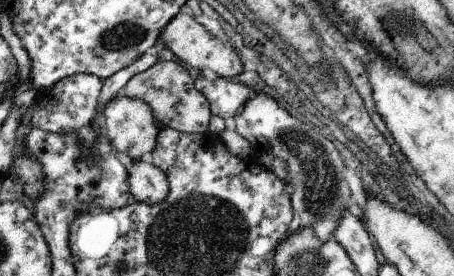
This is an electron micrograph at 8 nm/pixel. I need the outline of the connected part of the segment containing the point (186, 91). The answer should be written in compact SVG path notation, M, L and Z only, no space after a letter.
M172 60L158 61L154 66L133 76L121 90L121 95L128 98L140 98L152 109L153 116L164 127L180 132L204 134L211 132L211 113L208 100L194 86L194 79L184 64Z

